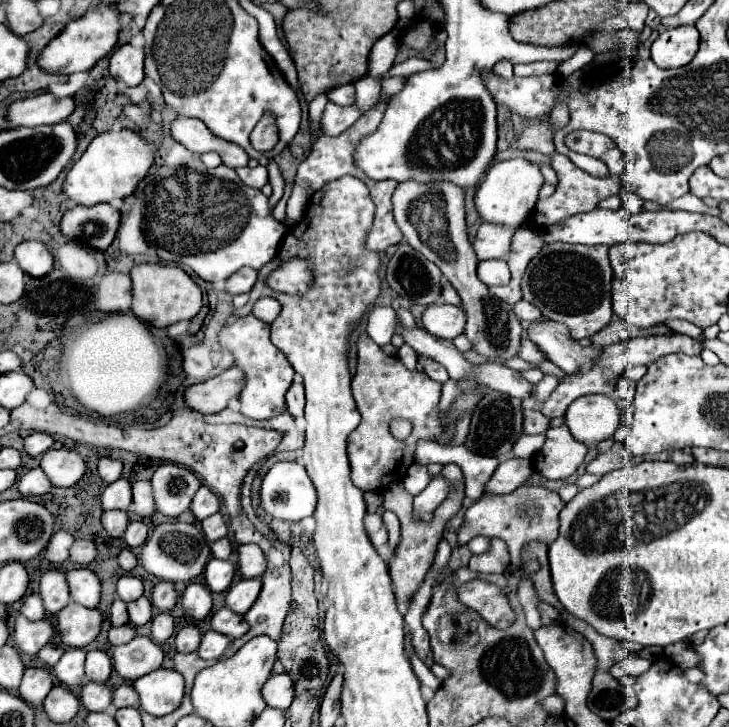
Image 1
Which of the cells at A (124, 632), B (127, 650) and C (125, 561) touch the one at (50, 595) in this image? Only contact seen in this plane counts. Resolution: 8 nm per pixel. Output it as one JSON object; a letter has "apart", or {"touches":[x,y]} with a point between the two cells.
{"A":"apart","B":"apart","C":"apart"}

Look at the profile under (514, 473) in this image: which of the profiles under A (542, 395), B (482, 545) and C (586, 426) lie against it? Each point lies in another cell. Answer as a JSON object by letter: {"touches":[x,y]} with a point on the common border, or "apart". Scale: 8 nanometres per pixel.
{"A":"apart","B":"apart","C":"apart"}

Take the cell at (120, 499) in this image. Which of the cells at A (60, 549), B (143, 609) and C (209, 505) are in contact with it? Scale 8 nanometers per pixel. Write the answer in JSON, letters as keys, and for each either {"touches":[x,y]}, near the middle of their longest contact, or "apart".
{"A":"apart","B":"apart","C":"apart"}

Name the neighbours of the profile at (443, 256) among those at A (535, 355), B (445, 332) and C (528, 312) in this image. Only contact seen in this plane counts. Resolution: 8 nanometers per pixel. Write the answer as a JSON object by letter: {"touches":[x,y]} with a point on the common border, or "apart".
{"A":{"touches":[519,346]},"B":{"touches":[465,317]},"C":{"touches":[517,316]}}

